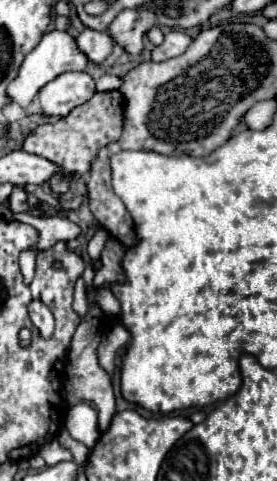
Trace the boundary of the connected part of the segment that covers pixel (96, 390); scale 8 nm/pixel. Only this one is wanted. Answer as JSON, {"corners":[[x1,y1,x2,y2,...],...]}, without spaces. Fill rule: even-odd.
{"corners":[[90,306,88,316,80,322,80,326,76,328,76,334,70,342,70,350,68,350,68,358,66,358,66,384,64,384,64,398,70,406,78,404,78,402,94,402,96,410,98,410,98,432,104,432,114,416,114,392,112,392,112,382,108,372,100,366,98,362,98,354,96,348,100,344,100,328,98,328,98,318,100,318,102,310,98,306],[92,320,96,330,92,332]]}

